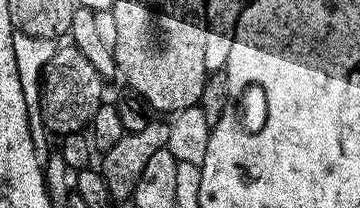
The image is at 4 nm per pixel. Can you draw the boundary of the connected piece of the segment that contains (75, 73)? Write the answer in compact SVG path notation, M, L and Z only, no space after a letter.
M75 45L57 46L54 57L44 67L40 77L40 108L44 118L44 126L56 137L63 137L76 132L83 132L89 126L94 113L102 105L100 99L104 95L105 80L100 78L98 69L82 57Z

